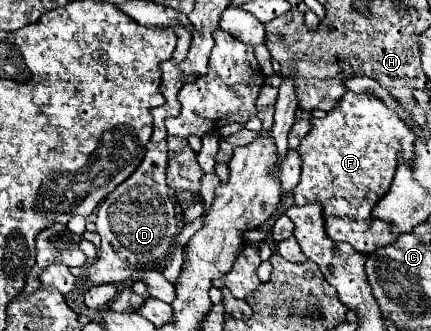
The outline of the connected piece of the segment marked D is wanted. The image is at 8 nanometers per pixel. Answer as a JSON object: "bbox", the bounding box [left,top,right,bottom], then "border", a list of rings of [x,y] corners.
{"bbox":[81,26,195,292],"border":[[[177,26],[175,34],[181,34],[177,38],[177,48],[173,52],[173,58],[161,64],[161,86],[159,92],[165,98],[165,104],[151,110],[153,116],[153,136],[149,140],[149,146],[145,148],[145,158],[135,170],[133,176],[129,176],[113,194],[105,198],[101,208],[97,210],[97,234],[101,236],[99,256],[91,264],[91,268],[85,268],[81,290],[87,292],[91,286],[103,284],[103,282],[125,282],[131,280],[133,274],[147,266],[149,262],[157,262],[159,258],[167,256],[171,252],[173,240],[177,236],[177,212],[175,202],[171,198],[171,190],[165,182],[165,170],[167,170],[167,130],[165,130],[165,118],[175,118],[181,112],[181,104],[177,100],[177,94],[183,84],[193,82],[195,76],[185,76],[177,68],[177,62],[181,62],[189,50],[191,44],[191,26]]]}

